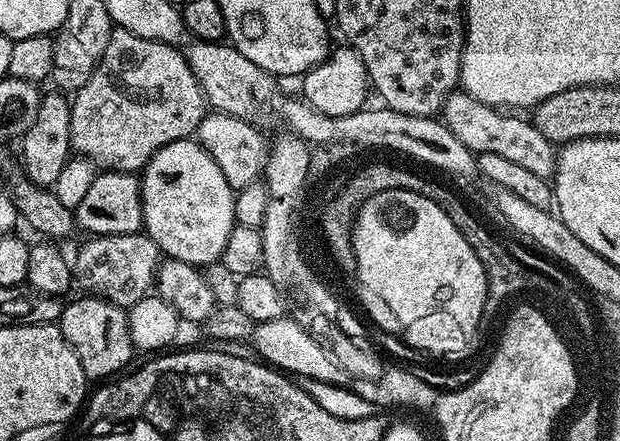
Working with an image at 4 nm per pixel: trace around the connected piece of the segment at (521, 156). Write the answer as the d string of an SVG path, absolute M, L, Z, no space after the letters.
M457 88L444 99L442 121L450 128L450 132L454 132L454 136L458 136L458 140L462 140L462 144L466 144L473 155L494 152L496 156L502 156L513 164L534 172L534 176L551 179L556 173L557 147L546 140L546 136L542 136L542 132L538 132L538 128L527 117L515 118L512 114L515 113L482 104L463 88Z

